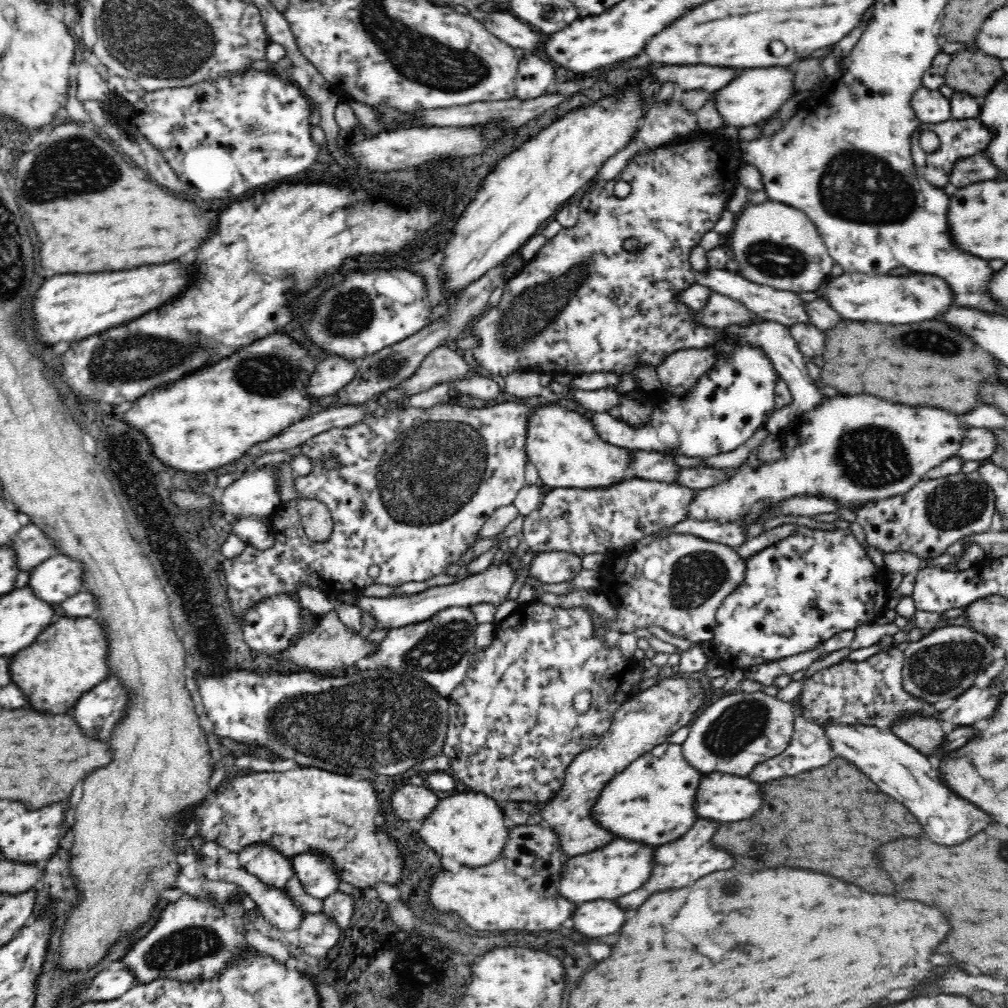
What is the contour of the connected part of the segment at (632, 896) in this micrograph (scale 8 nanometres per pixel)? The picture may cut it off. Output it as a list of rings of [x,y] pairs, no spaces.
[[[698,820],[690,828],[690,832],[686,832],[682,838],[660,846],[656,850],[656,856],[654,856],[654,872],[652,872],[650,880],[642,888],[630,892],[628,896],[622,896],[618,900],[618,904],[624,910],[634,910],[634,908],[640,908],[640,904],[644,904],[654,892],[664,892],[664,890],[670,890],[670,888],[684,888],[690,882],[698,880],[698,878],[702,878],[706,874],[732,868],[734,858],[726,850],[720,850],[720,848],[716,848],[712,844],[712,834],[716,832],[716,828],[718,828],[718,824],[714,820]]]

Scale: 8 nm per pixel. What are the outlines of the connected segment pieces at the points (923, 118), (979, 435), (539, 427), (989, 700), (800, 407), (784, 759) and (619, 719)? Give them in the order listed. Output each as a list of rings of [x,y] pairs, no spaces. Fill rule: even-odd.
[[[922,87],[913,94],[911,109],[917,119],[924,123],[938,124],[952,119],[950,99],[939,90]]]
[[[969,427],[957,456],[962,460],[986,460],[994,454],[998,441],[990,429]]]
[[[564,403],[534,409],[528,426],[526,454],[537,468],[539,484],[552,489],[606,490],[634,478],[631,464],[636,450],[620,448],[602,440],[591,417],[573,411]]]
[[[972,687],[956,698],[956,702],[948,710],[940,713],[939,720],[950,720],[960,726],[970,726],[978,720],[988,720],[994,716],[994,708],[998,708],[998,700],[1002,696],[992,694],[988,688]]]
[[[760,321],[759,323],[752,323],[748,326],[730,326],[724,330],[724,333],[730,339],[746,341],[750,343],[750,345],[762,348],[764,353],[770,357],[777,373],[787,384],[791,392],[793,401],[786,408],[776,408],[774,414],[769,416],[768,422],[765,424],[766,429],[775,434],[780,434],[781,430],[799,414],[810,412],[823,403],[826,396],[822,393],[818,385],[814,383],[814,380],[810,378],[807,371],[807,360],[804,355],[802,355],[798,343],[796,343],[796,340],[791,335],[789,327],[777,322]]]
[[[793,705],[793,708],[795,719],[790,746],[786,747],[786,750],[781,755],[775,756],[755,766],[754,770],[750,773],[750,778],[752,778],[754,782],[761,784],[785,776],[792,776],[794,774],[800,774],[801,772],[814,770],[815,768],[830,764],[830,761],[836,757],[835,752],[832,750],[832,743],[826,736],[825,730],[812,723],[810,719],[802,717],[802,715],[800,715],[801,710],[799,710],[796,705]]]
[[[672,675],[659,680],[655,686],[644,689],[638,696],[626,701],[618,712],[614,713],[608,732],[602,738],[596,748],[586,749],[578,753],[578,756],[569,764],[565,772],[562,788],[557,795],[542,809],[540,809],[540,820],[542,825],[550,826],[556,834],[559,834],[559,843],[568,856],[578,856],[592,852],[594,849],[606,846],[616,838],[613,832],[606,830],[593,816],[593,806],[596,804],[602,789],[616,776],[621,773],[632,762],[638,760],[639,756],[650,752],[660,744],[668,744],[668,737],[677,730],[689,724],[697,717],[696,713],[704,706],[706,692],[700,680],[678,677]]]

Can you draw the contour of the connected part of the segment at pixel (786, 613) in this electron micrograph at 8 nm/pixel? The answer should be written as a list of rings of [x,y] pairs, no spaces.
[[[799,526],[794,534],[753,554],[746,563],[744,580],[722,601],[715,616],[717,624],[710,644],[715,658],[724,660],[724,667],[730,664],[748,669],[748,666],[768,664],[812,650],[835,634],[854,630],[862,624],[875,624],[886,610],[889,581],[881,568],[870,561],[850,529],[826,531]]]

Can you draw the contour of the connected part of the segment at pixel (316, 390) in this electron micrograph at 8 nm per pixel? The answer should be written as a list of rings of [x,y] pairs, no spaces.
[[[333,352],[327,354],[326,358],[317,364],[306,390],[313,398],[326,398],[336,394],[353,381],[359,369],[358,362],[358,359],[350,360]]]

